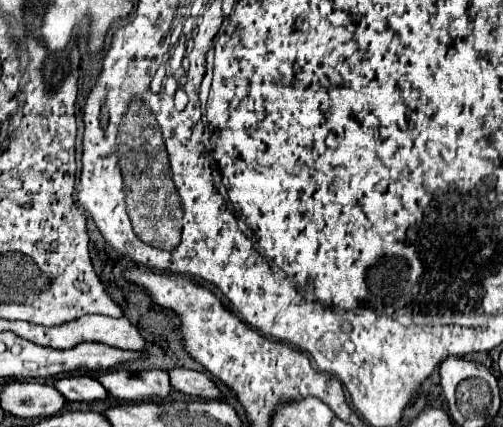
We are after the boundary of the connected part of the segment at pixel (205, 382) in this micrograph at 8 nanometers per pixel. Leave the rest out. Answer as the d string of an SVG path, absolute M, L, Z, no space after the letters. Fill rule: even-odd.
M171 369L169 371L171 383L177 391L193 397L203 397L203 399L221 399L221 389L201 371L193 369Z

